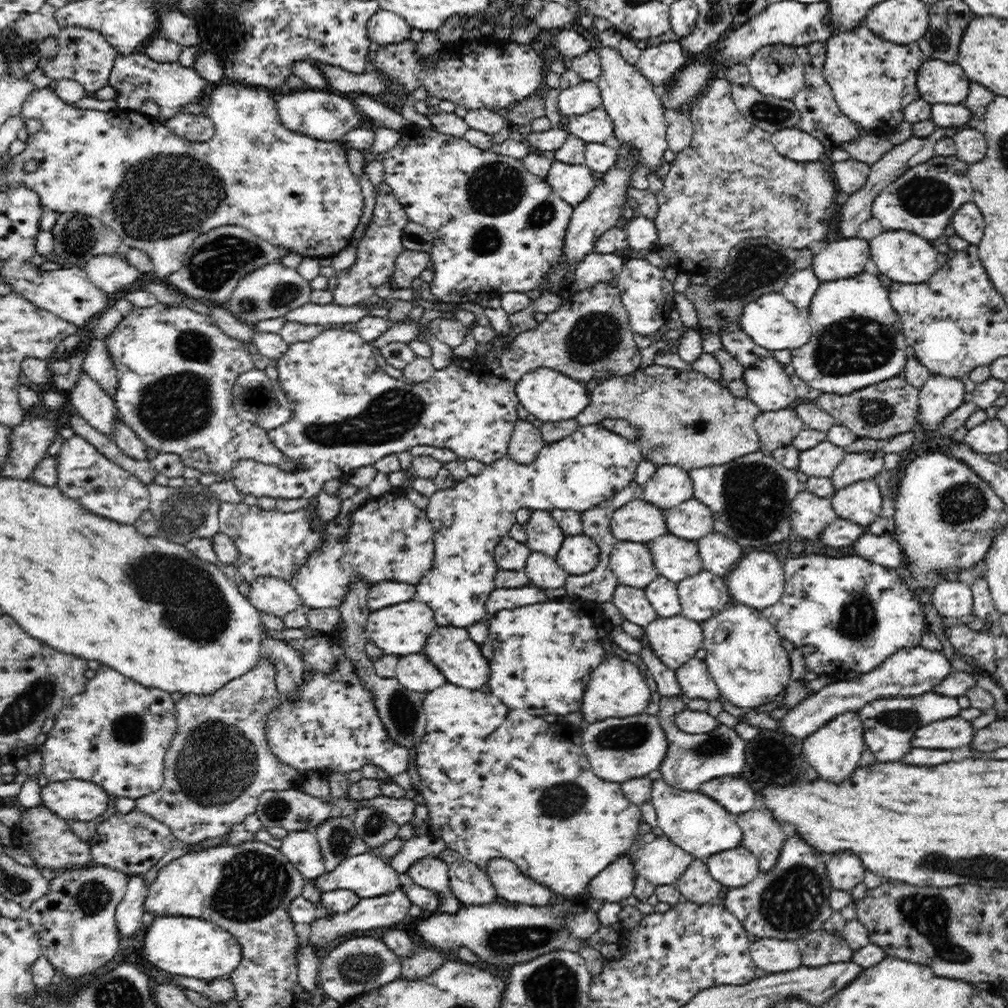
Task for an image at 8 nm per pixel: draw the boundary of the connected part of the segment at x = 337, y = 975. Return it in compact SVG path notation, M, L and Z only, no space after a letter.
M363 935L345 939L330 950L321 962L318 980L326 998L344 1004L398 979L401 974L401 957L380 939Z

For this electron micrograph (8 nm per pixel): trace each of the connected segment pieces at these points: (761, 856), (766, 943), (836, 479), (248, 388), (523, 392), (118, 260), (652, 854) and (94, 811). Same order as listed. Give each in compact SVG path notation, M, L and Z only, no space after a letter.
M766 808L750 810L742 816L737 815L737 821L743 832L741 845L758 857L759 869L762 872L772 870L786 840L786 834L780 830L782 826L778 824L778 820Z
M760 938L751 944L749 953L756 966L768 973L786 972L803 965L796 941Z
M881 449L848 453L829 477L834 492L860 480L874 478L880 470L884 469L884 455Z
M254 368L243 372L231 390L232 404L238 416L245 421L258 425L267 431L286 424L292 416L290 401L282 390L278 379L270 379L263 370Z
M540 367L527 372L514 384L519 404L522 404L535 418L544 422L558 422L576 418L590 402L590 391L575 378L570 378L552 368Z
M123 251L113 255L94 256L85 262L84 269L97 288L108 295L121 290L127 291L142 276L134 265L126 261Z
M663 836L646 843L634 861L639 876L660 886L675 883L694 859L670 838Z
M68 780L66 782L48 783L45 788L41 788L41 799L43 805L55 812L60 818L76 819L92 821L96 820L97 816L104 814L110 801L110 796L102 785L84 780Z

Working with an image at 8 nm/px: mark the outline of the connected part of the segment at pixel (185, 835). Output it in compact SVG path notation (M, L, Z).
M261 657L260 660L258 660L258 666L256 666L254 670L250 670L246 676L240 676L240 678L236 678L236 680L226 683L222 688L213 692L214 696L183 696L180 702L176 702L175 714L177 715L177 729L170 739L170 746L166 748L164 754L164 783L156 792L134 799L135 804L133 810L148 814L148 816L152 816L153 819L164 823L170 828L172 834L180 844L187 845L206 840L206 838L225 836L232 830L234 825L244 822L246 816L255 813L259 802L259 796L263 792L283 791L295 788L301 779L300 774L294 768L291 768L291 766L280 763L280 761L272 755L272 752L270 752L268 741L266 741L266 723L264 723L264 720L266 720L266 717L269 716L271 711L274 711L281 704L283 699L281 693L278 692L278 687L275 683L275 675L276 670L273 668L273 665L267 658Z

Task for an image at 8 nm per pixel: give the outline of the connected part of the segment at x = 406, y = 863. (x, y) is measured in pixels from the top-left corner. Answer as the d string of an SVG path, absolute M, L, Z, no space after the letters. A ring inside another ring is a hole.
M435 834L420 835L413 839L408 839L401 851L389 862L394 870L400 875L406 873L416 860L430 857L436 858L438 854L447 849L446 843L442 838Z

